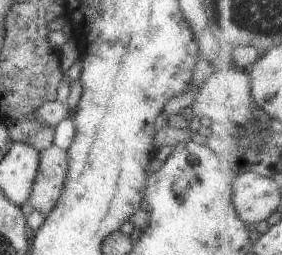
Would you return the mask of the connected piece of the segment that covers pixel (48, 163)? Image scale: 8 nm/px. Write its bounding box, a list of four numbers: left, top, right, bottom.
[27,144,68,216]

